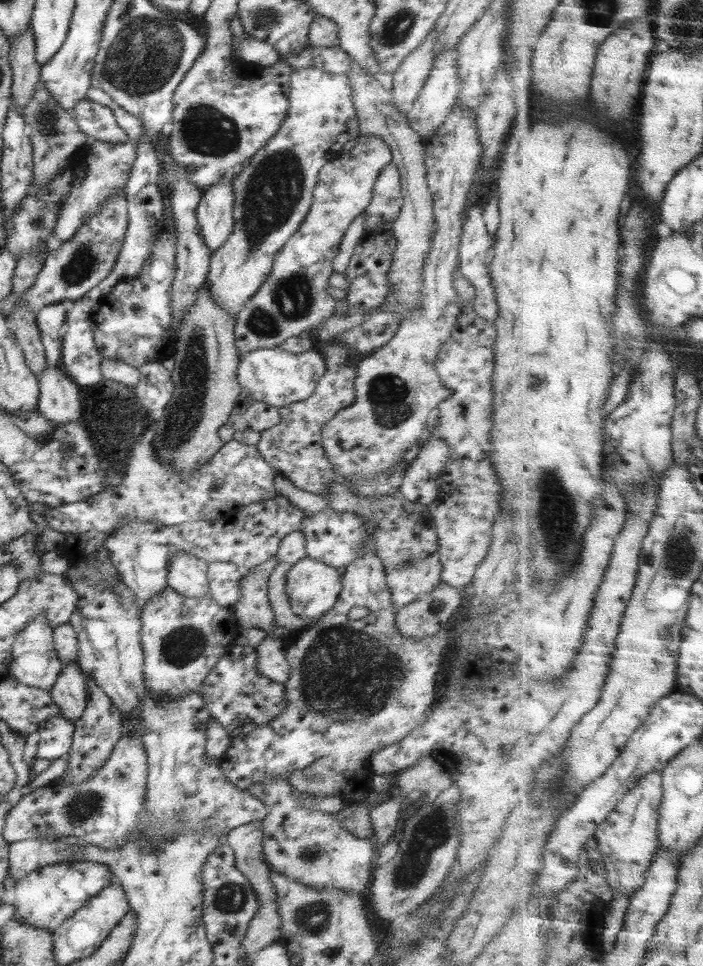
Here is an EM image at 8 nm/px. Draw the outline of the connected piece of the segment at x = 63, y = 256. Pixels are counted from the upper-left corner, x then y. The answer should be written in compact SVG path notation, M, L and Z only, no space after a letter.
M126 196L110 198L94 216L80 225L70 240L48 252L38 280L23 294L25 306L37 313L48 305L77 301L93 286L104 281L122 250L128 221Z

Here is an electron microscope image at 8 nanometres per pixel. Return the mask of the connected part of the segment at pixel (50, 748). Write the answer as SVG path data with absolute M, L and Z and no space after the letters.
M52 717L42 724L38 724L40 734L37 757L44 760L65 758L73 743L75 726L72 721L64 717Z

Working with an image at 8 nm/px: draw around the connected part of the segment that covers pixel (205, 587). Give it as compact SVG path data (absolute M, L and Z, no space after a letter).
M175 554L169 564L167 586L188 598L209 596L208 565L191 554Z

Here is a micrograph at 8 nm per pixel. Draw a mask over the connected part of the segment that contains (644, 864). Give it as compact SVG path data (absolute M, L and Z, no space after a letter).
M649 772L645 778L637 782L637 787L628 793L624 802L619 803L608 820L605 820L595 832L599 840L599 850L603 852L603 859L607 865L610 886L630 898L647 883L648 871L659 854L664 797L663 772Z

